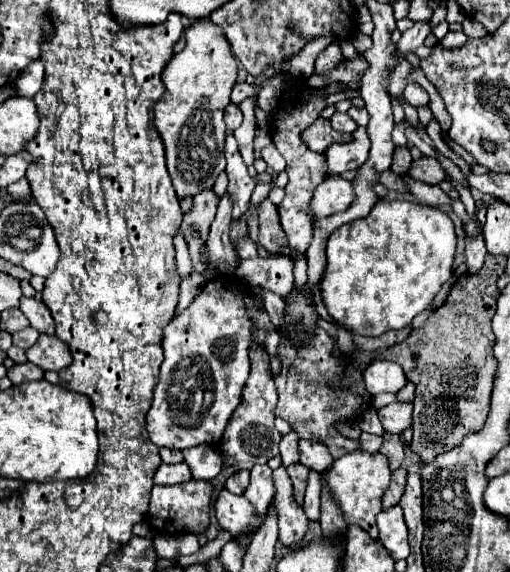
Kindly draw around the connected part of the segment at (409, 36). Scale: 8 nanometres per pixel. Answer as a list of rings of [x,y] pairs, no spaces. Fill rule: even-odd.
[[[416,21],[414,27],[410,27],[408,31],[402,33],[400,41],[398,41],[398,53],[412,53],[414,49],[418,49],[424,39],[430,35],[430,23],[428,21]]]

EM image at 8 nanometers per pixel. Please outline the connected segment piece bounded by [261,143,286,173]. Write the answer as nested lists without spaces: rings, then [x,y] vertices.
[[[273,143],[261,150],[261,156],[272,171],[276,171],[276,173],[282,173],[282,171],[284,171],[286,163],[284,163],[282,155],[276,151]]]

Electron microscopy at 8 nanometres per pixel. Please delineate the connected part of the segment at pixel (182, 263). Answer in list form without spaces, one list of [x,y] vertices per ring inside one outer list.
[[[178,231],[176,237],[174,237],[174,245],[176,245],[176,265],[178,265],[178,273],[180,277],[188,277],[190,271],[192,271],[192,263],[190,263],[190,257],[188,257],[188,247],[186,247],[186,241],[182,239],[182,233]]]

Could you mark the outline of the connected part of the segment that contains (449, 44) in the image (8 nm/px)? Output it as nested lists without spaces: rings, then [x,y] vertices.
[[[448,31],[448,35],[440,41],[446,49],[454,49],[454,47],[460,47],[460,45],[464,45],[468,41],[468,37],[462,33],[462,31],[458,31],[458,33],[454,33],[454,31]]]

